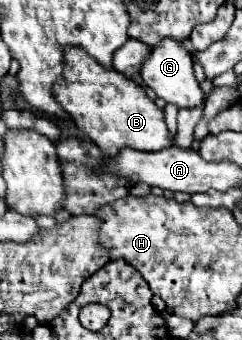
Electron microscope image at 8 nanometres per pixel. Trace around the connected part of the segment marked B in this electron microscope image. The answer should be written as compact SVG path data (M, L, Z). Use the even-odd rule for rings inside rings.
M81 47L65 49L65 67L51 91L77 129L81 129L103 151L103 155L111 157L123 147L137 151L159 151L173 145L173 137L165 125L165 115L147 97L145 89L133 79L123 77L119 71L105 69Z

